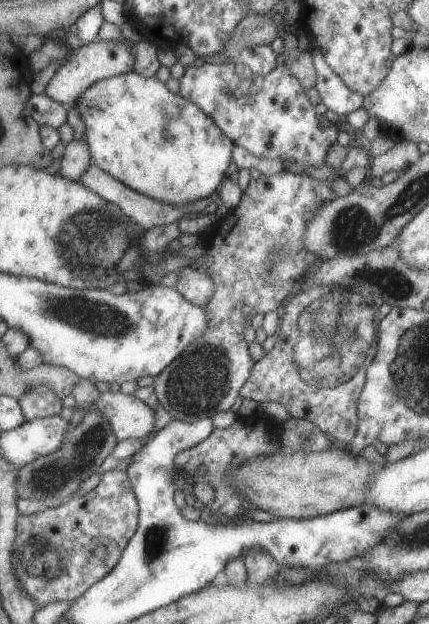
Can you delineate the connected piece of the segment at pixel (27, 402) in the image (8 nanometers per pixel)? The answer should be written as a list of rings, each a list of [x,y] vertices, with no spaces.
[[[33,386],[32,389],[27,389],[27,394],[16,400],[24,412],[25,421],[59,415],[62,409],[62,400],[47,386]]]

